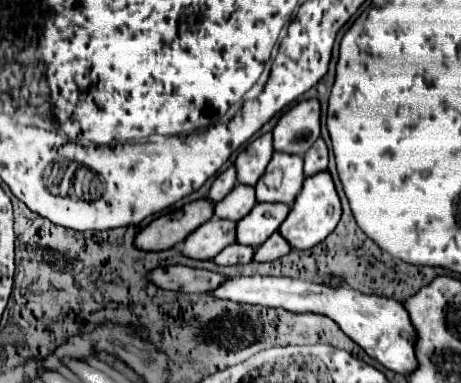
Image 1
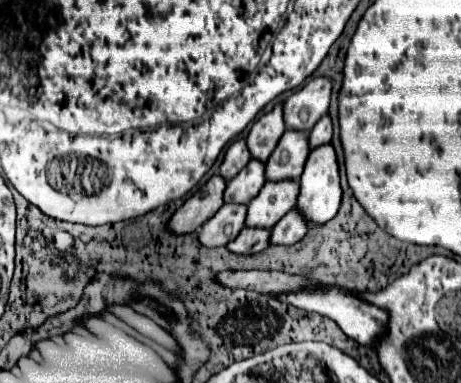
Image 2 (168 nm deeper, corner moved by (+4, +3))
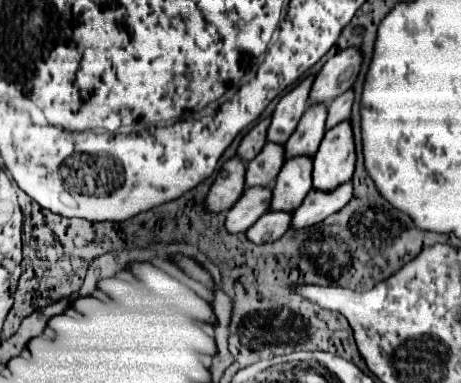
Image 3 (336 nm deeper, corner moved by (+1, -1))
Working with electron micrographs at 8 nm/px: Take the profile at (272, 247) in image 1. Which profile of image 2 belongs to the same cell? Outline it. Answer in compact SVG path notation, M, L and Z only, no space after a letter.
M295 206L289 214L285 214L275 226L271 234L271 244L295 244L301 240L309 230L309 222L301 214L301 210Z

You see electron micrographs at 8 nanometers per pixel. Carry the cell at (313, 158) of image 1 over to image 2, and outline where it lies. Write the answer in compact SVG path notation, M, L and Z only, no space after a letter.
M327 114L309 132L309 146L311 148L317 148L321 144L327 144L331 140L331 136L333 136L333 122L331 122L331 116Z

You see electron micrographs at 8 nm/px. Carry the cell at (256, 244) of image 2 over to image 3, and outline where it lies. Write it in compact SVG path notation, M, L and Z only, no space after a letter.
M266 212L256 224L252 224L252 228L248 228L246 238L252 244L276 242L288 228L290 228L288 212Z

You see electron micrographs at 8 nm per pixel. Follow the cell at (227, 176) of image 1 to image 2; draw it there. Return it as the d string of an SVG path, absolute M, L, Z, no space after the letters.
M241 138L241 140L233 142L233 144L227 148L225 160L223 160L219 172L221 172L221 176L223 176L225 180L231 180L233 176L237 176L237 172L241 172L241 170L247 166L249 160L251 160L251 156L249 156L249 150L247 150L247 140Z

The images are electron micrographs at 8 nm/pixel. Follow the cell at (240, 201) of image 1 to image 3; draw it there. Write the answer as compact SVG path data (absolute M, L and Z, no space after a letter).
M268 142L262 152L246 164L246 188L268 186L276 180L284 164L284 146Z

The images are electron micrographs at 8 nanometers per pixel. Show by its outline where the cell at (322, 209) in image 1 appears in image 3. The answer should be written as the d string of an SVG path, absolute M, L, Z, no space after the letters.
M344 122L324 134L322 144L314 156L314 190L332 192L338 186L346 184L352 178L354 162L356 154L352 128L350 122Z

